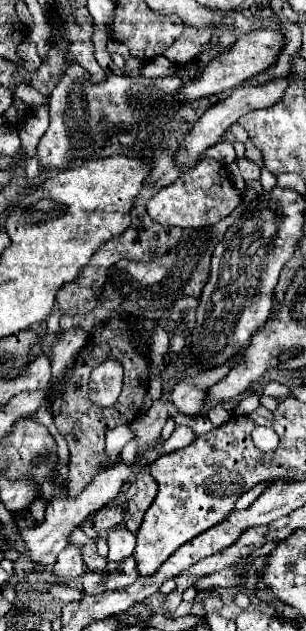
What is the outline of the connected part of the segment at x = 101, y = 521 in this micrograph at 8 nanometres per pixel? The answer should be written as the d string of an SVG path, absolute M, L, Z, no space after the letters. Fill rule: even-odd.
M107 504L105 508L101 508L95 518L93 524L97 530L111 530L119 524L123 524L123 516L125 516L125 508L117 506L117 504Z

